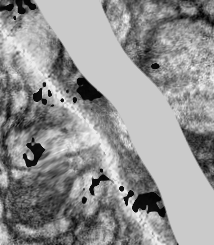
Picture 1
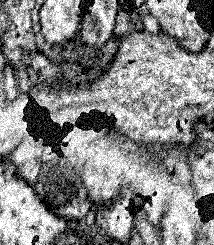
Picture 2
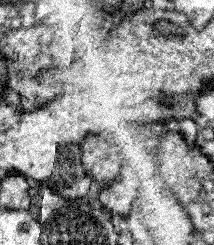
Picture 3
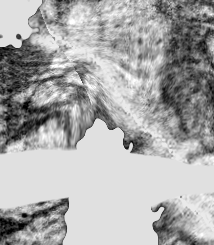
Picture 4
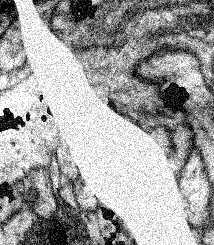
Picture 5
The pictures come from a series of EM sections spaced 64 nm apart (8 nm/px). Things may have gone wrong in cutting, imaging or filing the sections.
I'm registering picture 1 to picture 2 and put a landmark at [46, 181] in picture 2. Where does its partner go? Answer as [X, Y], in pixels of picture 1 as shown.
[17, 200]

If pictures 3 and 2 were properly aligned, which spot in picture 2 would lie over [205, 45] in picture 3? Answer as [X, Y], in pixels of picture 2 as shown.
[193, 65]

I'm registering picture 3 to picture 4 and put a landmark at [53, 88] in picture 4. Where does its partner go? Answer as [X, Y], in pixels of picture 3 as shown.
[119, 184]

